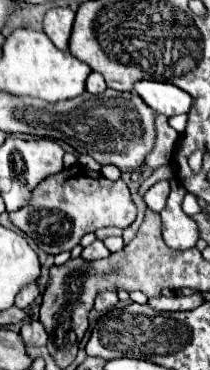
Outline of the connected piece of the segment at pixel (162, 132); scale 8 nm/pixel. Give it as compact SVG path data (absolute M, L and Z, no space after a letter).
M158 115L156 117L156 147L154 151L146 157L144 167L146 169L158 169L162 165L168 165L174 155L174 143L176 143L176 131L170 127L168 117Z

